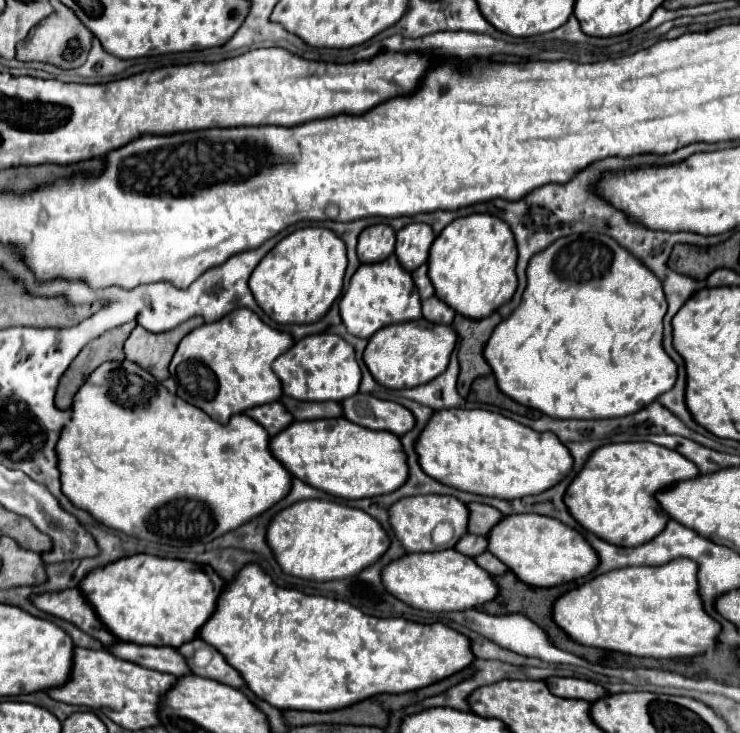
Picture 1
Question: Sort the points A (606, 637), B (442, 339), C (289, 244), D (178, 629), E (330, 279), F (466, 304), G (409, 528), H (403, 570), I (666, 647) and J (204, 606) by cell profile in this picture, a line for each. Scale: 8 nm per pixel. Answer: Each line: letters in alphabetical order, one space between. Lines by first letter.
A I
B
C E
D J
F
G
H

